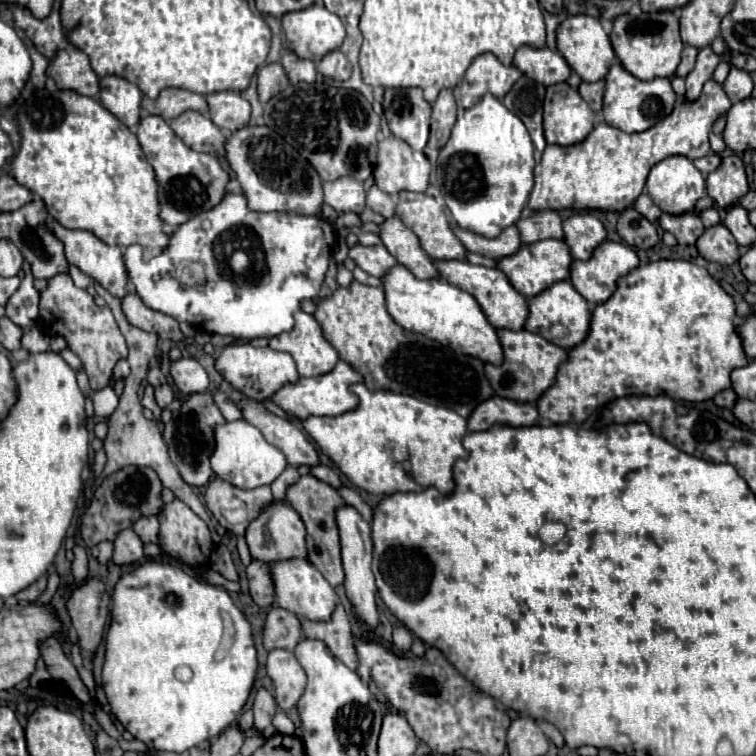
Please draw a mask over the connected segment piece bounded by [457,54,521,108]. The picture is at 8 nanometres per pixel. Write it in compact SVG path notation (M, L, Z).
M481 54L471 62L463 82L457 86L461 106L475 106L487 92L495 98L503 98L519 78L521 72L515 66L503 66L493 54Z

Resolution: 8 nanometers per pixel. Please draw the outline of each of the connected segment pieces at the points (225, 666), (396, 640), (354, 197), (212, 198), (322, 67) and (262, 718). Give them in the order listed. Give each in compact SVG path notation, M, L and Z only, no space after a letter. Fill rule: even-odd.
M169 564L169 574L177 576L177 590L173 588L171 592L165 592L161 586L153 584L153 586L127 586L127 580L121 580L115 590L113 590L113 620L107 632L107 652L105 652L105 664L103 664L103 690L107 694L107 700L111 704L111 712L119 718L119 722L125 726L125 730L129 730L137 740L145 742L147 746L155 748L155 750L167 750L167 752L185 752L213 736L219 736L221 732L225 732L235 718L239 716L239 712L243 710L251 688L255 684L255 676L257 676L257 650L255 650L255 642L253 642L253 634L251 634L251 624L247 622L247 618L243 616L243 612L233 604L231 596L227 594L227 590L223 588L215 588L211 584L199 582L191 576L185 576L187 572L181 570L179 566L171 566ZM179 666L187 666L191 670L191 678L189 680L179 680L175 676L175 670Z
M395 628L395 630L393 630L393 644L395 644L401 652L409 652L411 642L413 642L413 638L411 638L411 634L409 634L407 628Z
M343 176L335 182L325 182L325 204L335 208L335 212L355 212L361 214L365 208L365 190L363 184L351 180L351 176Z
M145 116L139 122L137 130L139 144L151 160L159 182L159 200L161 200L161 216L163 222L171 228L181 226L193 216L211 210L225 196L225 186L229 182L229 174L223 170L217 158L205 152L195 152L181 142L181 138L171 130L171 126L161 116Z
M333 50L329 52L319 64L317 64L317 70L327 76L327 78L333 78L333 80L347 80L351 76L351 64L347 60L347 56L339 50Z
M259 688L257 696L255 696L255 704L253 704L255 728L257 728L257 730L265 730L265 728L271 724L271 718L273 718L275 712L277 712L275 698L273 698L265 688Z

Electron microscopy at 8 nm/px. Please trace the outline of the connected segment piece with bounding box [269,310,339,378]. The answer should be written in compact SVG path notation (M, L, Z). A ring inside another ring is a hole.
M303 310L295 312L295 328L271 338L269 346L279 352L289 352L303 378L323 376L339 362L337 350L325 340L315 316Z

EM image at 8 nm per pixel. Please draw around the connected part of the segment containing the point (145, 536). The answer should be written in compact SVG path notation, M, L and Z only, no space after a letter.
M157 516L141 518L141 520L135 522L133 530L135 530L137 536L143 540L143 544L157 542L157 534L159 534L159 520L157 520Z

